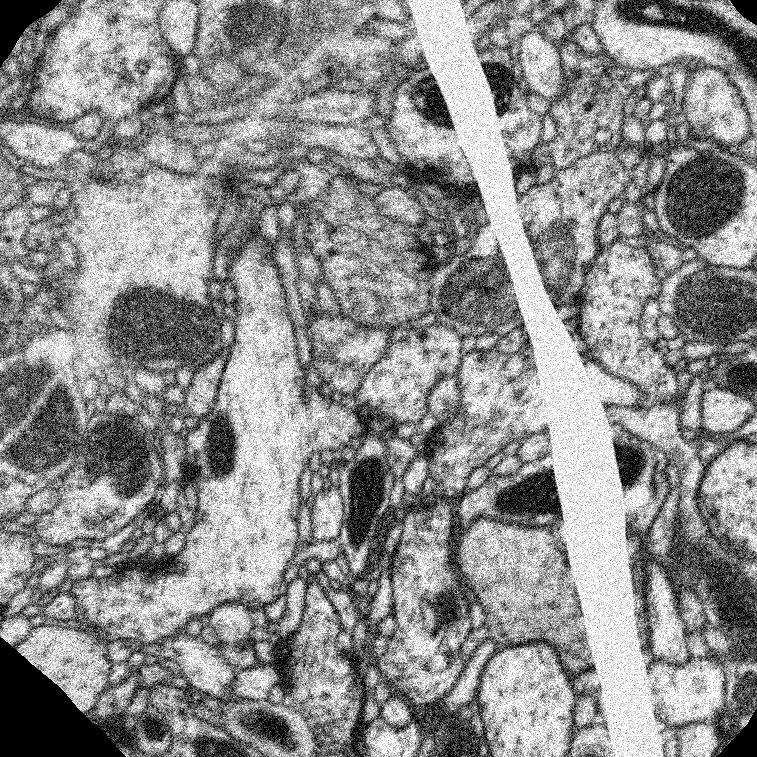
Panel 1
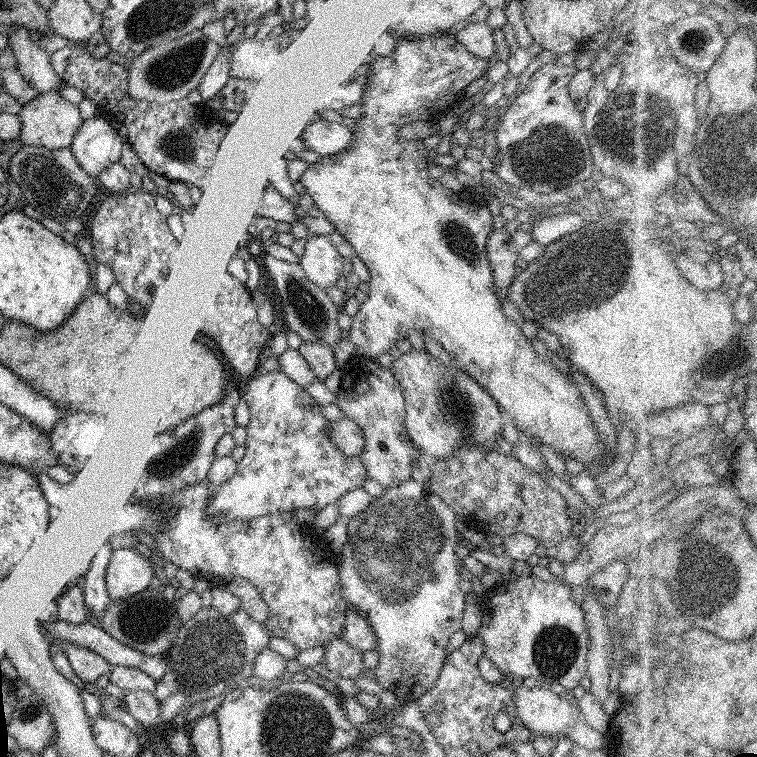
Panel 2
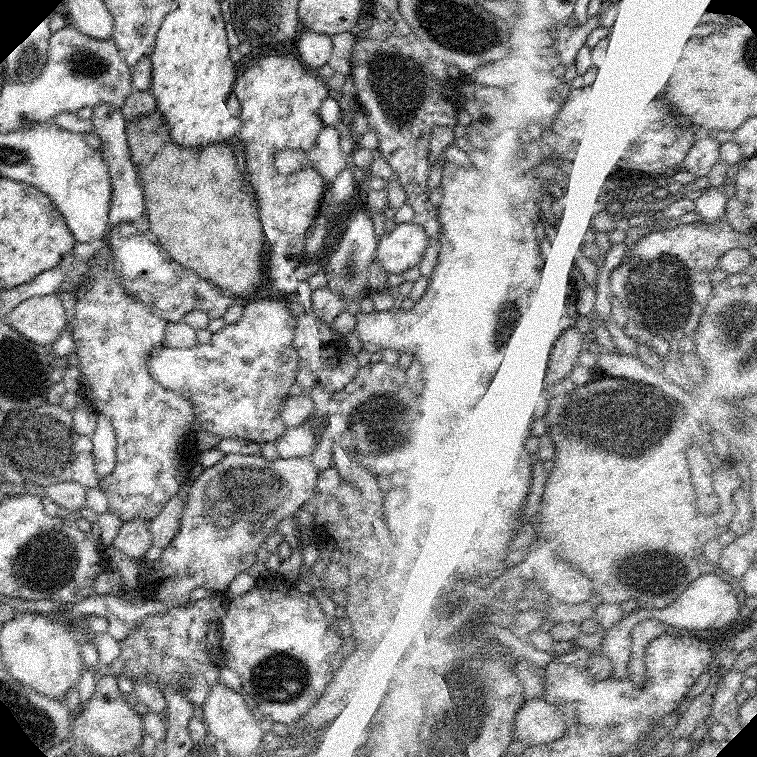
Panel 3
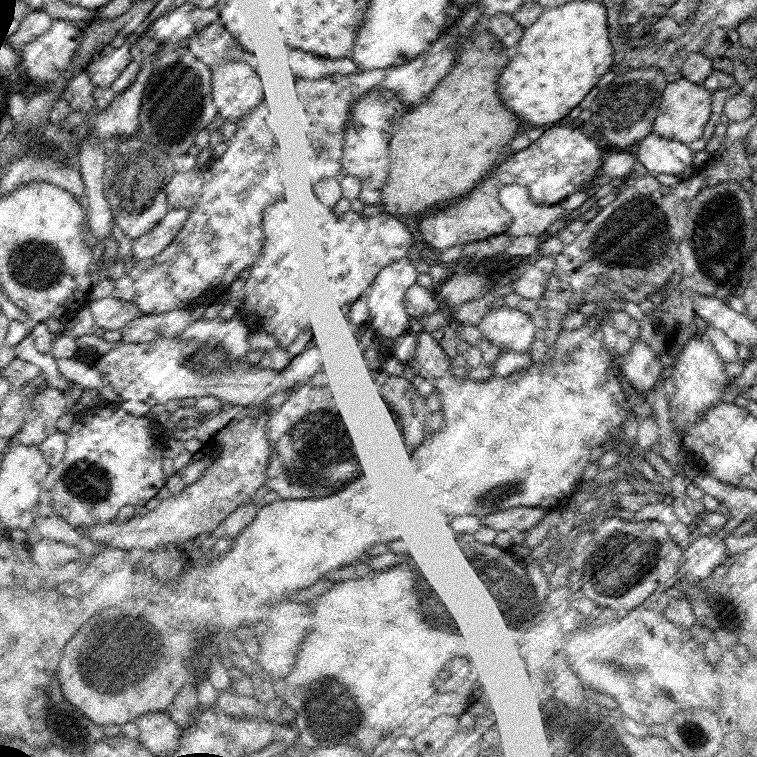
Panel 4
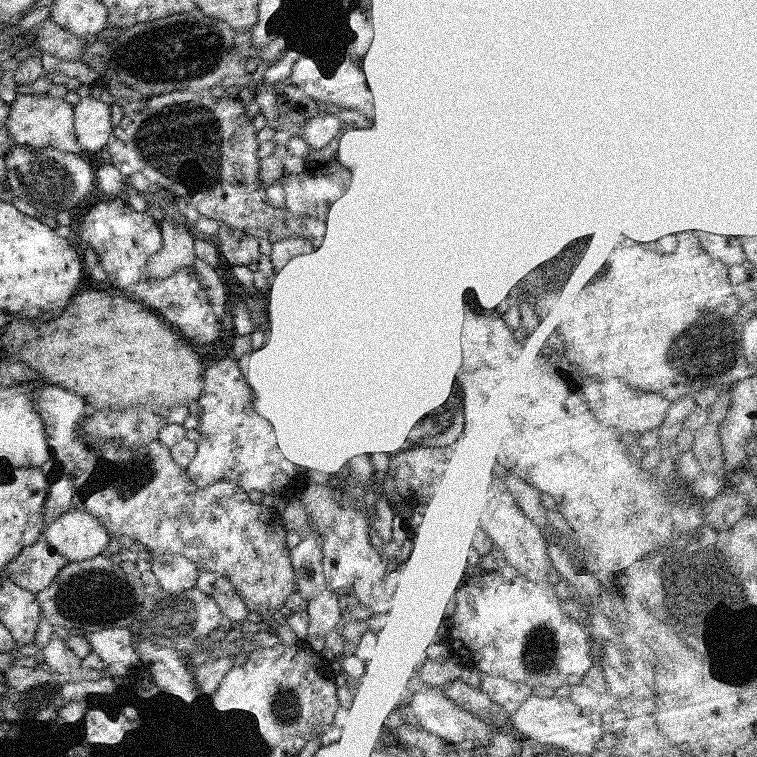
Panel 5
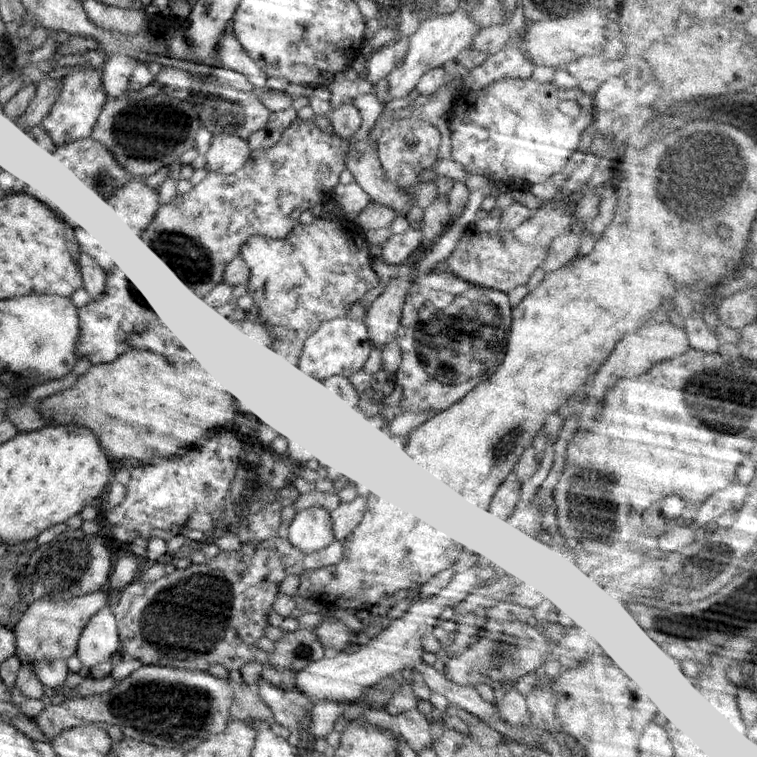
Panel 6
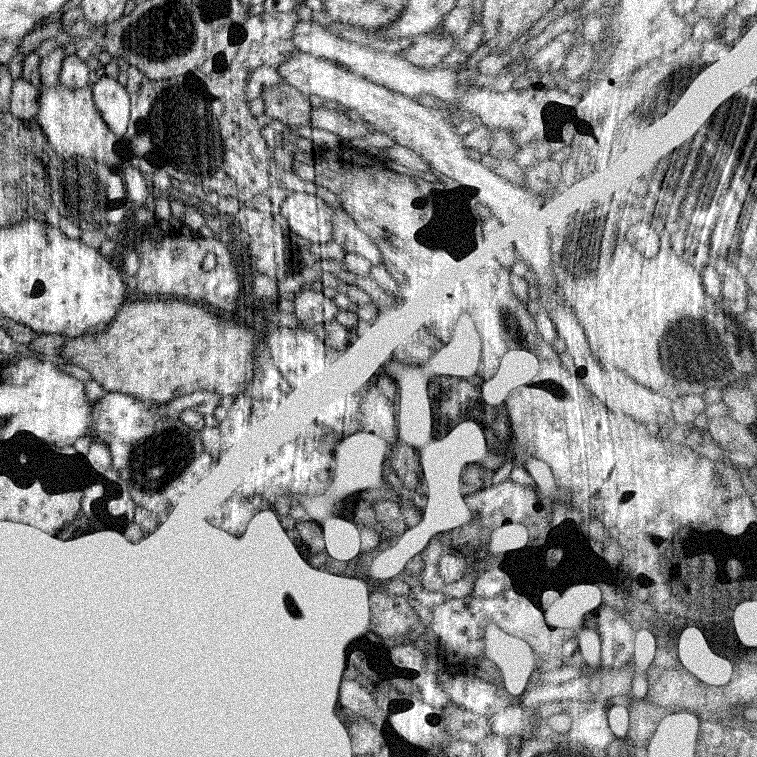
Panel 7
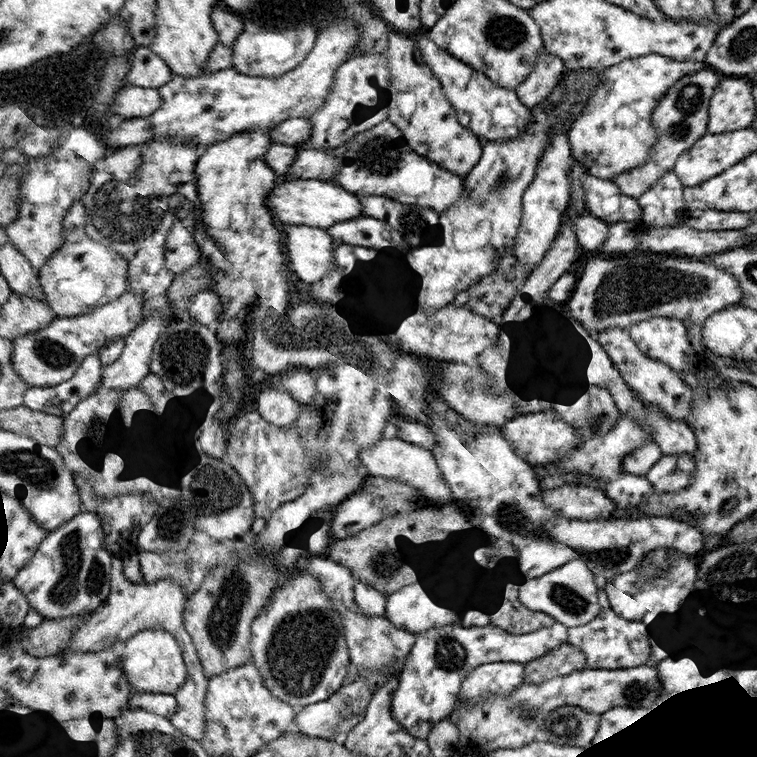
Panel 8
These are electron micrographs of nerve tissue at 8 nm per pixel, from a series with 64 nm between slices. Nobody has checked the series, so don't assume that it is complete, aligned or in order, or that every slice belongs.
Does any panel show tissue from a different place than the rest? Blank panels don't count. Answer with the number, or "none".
8

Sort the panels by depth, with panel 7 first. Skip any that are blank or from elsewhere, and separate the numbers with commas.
7, 6, 5, 4, 3, 2, 1

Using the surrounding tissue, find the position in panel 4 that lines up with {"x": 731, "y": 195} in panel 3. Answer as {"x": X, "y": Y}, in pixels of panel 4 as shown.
{"x": 731, "y": 558}

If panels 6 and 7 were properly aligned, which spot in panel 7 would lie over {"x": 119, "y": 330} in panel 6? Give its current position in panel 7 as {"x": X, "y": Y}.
{"x": 122, "y": 420}

